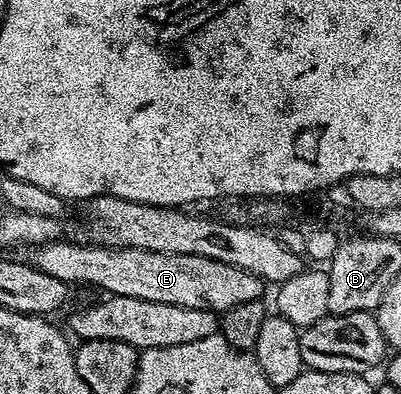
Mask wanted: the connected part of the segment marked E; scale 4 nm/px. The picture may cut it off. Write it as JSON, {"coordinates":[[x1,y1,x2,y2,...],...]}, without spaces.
{"coordinates":[[62,238,51,244,36,245,27,256,28,263,70,286,90,284,102,288,105,294,167,302,167,306,207,308,218,314,231,306,243,306,243,302,260,301,267,289,266,281,255,274,199,254,163,254,142,248,102,248,100,244,66,242]]}

